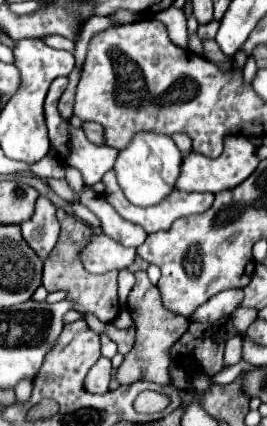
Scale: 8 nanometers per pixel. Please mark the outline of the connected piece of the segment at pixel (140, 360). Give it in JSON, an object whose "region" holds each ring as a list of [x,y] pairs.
{"region":[[[138,271],[134,275],[136,275],[136,285],[132,287],[130,297],[128,297],[128,309],[130,309],[132,319],[136,321],[136,345],[124,357],[124,363],[118,367],[116,379],[122,385],[130,385],[136,379],[168,383],[170,381],[168,367],[170,367],[170,357],[172,357],[170,349],[180,339],[180,335],[188,329],[188,319],[184,319],[176,313],[168,313],[168,309],[164,309],[160,305],[158,287],[150,283],[146,271]]]}

